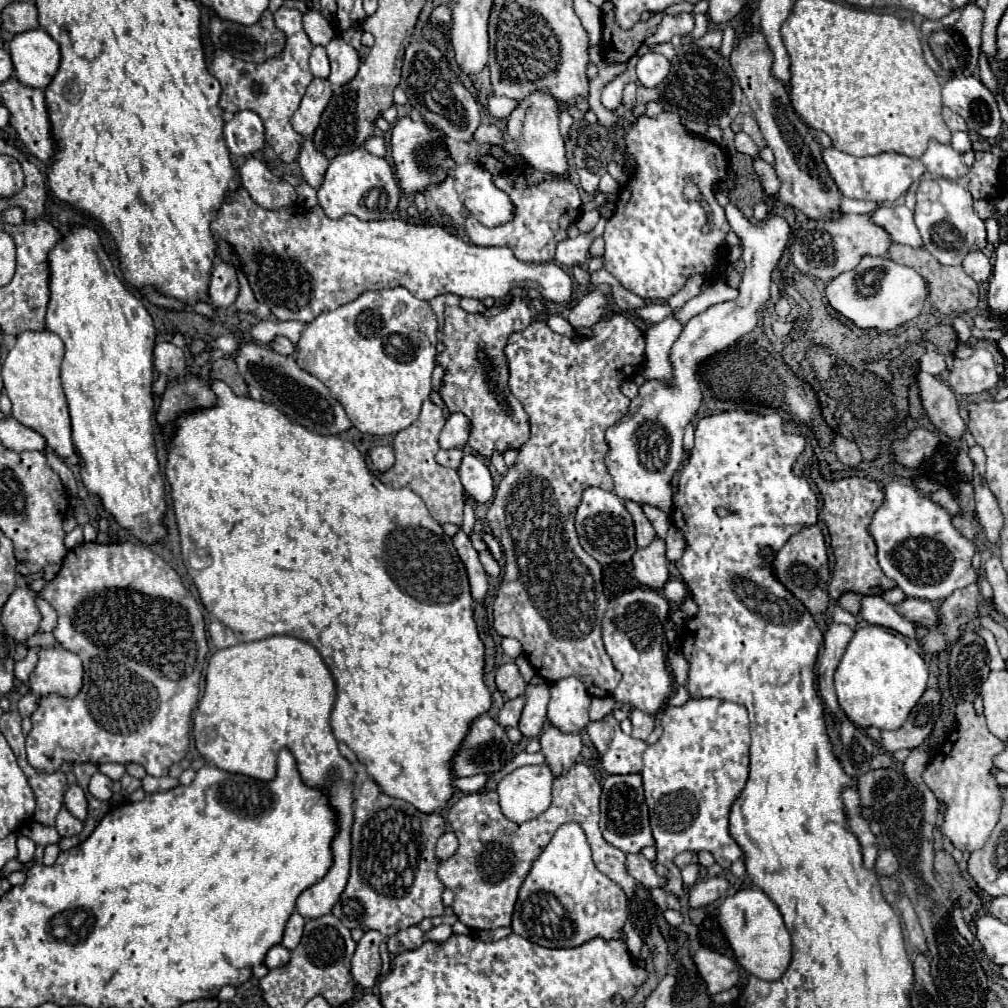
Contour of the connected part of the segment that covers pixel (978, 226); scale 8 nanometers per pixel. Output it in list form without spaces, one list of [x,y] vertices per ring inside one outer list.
[[[947,179],[921,181],[921,185],[917,189],[915,223],[917,223],[917,229],[923,237],[925,249],[941,265],[961,265],[967,253],[985,249],[985,245],[987,245],[985,223],[973,211],[971,193],[961,189],[961,185],[947,181]]]

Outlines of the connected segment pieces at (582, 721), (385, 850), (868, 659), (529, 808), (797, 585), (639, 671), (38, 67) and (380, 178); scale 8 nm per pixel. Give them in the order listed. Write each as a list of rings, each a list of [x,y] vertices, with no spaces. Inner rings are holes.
[[[565,677],[551,685],[547,717],[565,733],[581,733],[589,723],[591,697],[577,677]]]
[[[365,779],[357,789],[353,811],[351,877],[331,913],[347,929],[375,929],[383,937],[419,925],[425,917],[443,915],[441,893],[445,885],[437,877],[435,843],[445,833],[445,819],[425,815],[405,801],[381,795],[371,779]]]
[[[865,625],[855,631],[835,669],[839,707],[855,727],[877,727],[881,731],[899,729],[925,693],[927,677],[927,663],[903,635],[879,625]]]
[[[545,763],[519,767],[497,785],[501,811],[515,823],[529,821],[551,805],[551,789],[553,773]]]
[[[817,525],[805,527],[803,531],[795,533],[785,547],[777,553],[775,561],[773,561],[777,579],[813,613],[825,613],[829,607],[829,593],[827,593],[827,585],[829,585],[829,559],[827,559],[827,547],[825,547],[825,539],[823,533]]]
[[[633,589],[609,601],[603,617],[603,643],[615,669],[621,673],[621,683],[613,697],[629,703],[649,715],[655,715],[673,691],[671,673],[663,653],[665,623],[669,617],[669,603],[655,589]]]
[[[45,29],[25,31],[13,37],[11,59],[15,75],[25,87],[45,89],[59,69],[59,45],[49,37]]]
[[[357,147],[345,155],[337,155],[325,173],[323,185],[317,189],[319,205],[331,219],[337,219],[345,213],[351,213],[363,221],[389,219],[389,213],[395,211],[399,203],[399,195],[401,189],[395,179],[393,167],[383,157],[371,155],[365,147]]]

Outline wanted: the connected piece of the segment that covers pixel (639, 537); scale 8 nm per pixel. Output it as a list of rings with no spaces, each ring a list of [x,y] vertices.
[[[625,501],[625,507],[627,507],[627,511],[631,513],[633,523],[635,523],[635,541],[637,541],[637,547],[647,547],[647,545],[651,543],[651,539],[655,537],[655,529],[653,529],[651,523],[647,521],[647,517],[643,515],[639,503],[635,503],[635,501]]]

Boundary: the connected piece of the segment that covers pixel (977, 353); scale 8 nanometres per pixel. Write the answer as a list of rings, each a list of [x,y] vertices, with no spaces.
[[[975,349],[969,359],[953,359],[953,369],[947,379],[955,393],[981,393],[997,389],[1001,377],[995,369],[995,361],[987,349]]]

